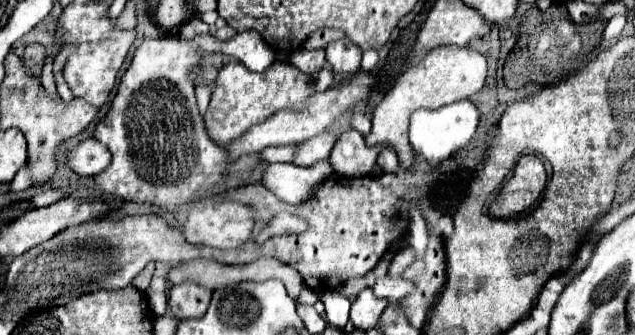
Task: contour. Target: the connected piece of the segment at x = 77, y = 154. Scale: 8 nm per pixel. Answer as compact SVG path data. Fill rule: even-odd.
M85 139L79 145L75 145L67 153L67 165L77 173L77 175L97 175L105 167L109 167L111 155L109 149L97 139Z

